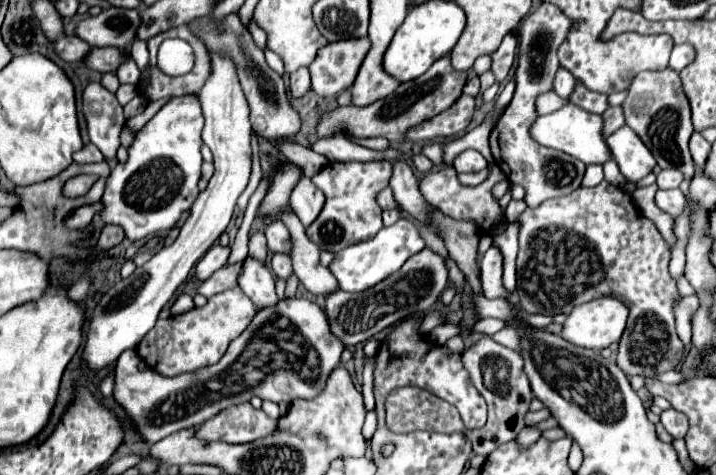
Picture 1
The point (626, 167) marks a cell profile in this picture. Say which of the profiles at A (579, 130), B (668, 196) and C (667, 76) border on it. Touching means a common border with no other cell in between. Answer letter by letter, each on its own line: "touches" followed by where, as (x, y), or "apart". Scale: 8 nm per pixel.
A: touches (608, 149)
B: apart
C: touches (642, 142)

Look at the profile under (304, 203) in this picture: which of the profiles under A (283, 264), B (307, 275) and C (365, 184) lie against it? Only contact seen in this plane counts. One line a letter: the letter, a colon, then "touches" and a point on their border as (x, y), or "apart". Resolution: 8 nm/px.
A: apart
B: touches (298, 218)
C: touches (324, 200)

